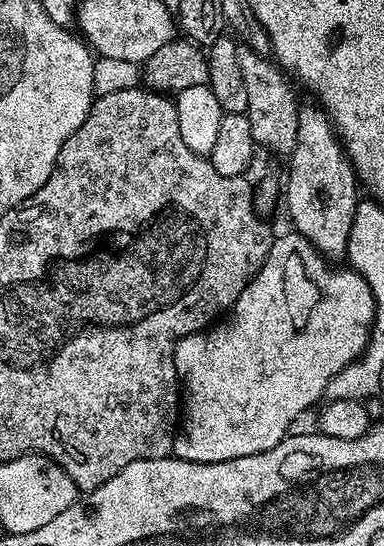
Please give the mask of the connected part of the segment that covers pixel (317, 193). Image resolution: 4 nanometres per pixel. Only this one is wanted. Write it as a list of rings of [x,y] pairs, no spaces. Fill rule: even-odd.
[[[300,105],[298,139],[286,157],[288,181],[286,177],[282,201],[285,206],[288,204],[288,217],[295,232],[301,233],[325,258],[343,258],[348,251],[350,227],[358,204],[358,178],[336,135],[335,125],[323,109],[312,105]]]

